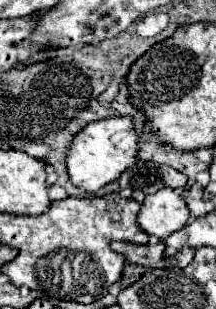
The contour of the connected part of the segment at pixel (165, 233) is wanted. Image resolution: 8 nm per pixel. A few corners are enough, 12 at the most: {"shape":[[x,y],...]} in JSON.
{"shape":[[169,187],[147,195],[137,215],[147,235],[167,239],[189,209]]}

